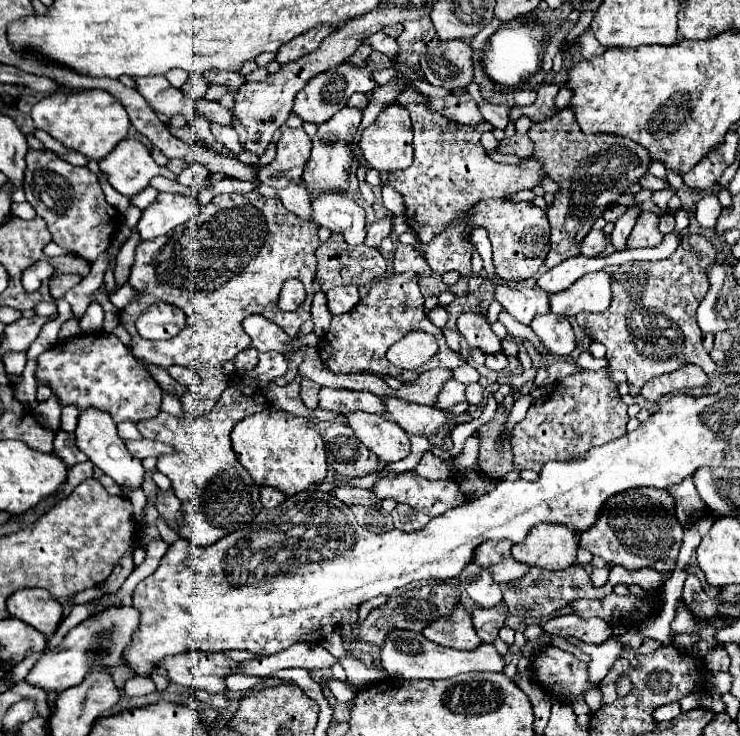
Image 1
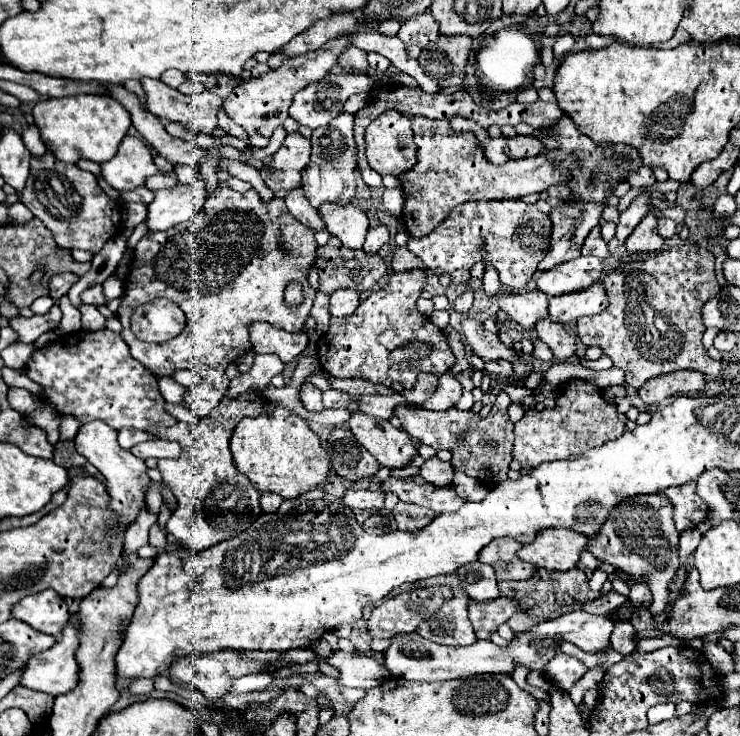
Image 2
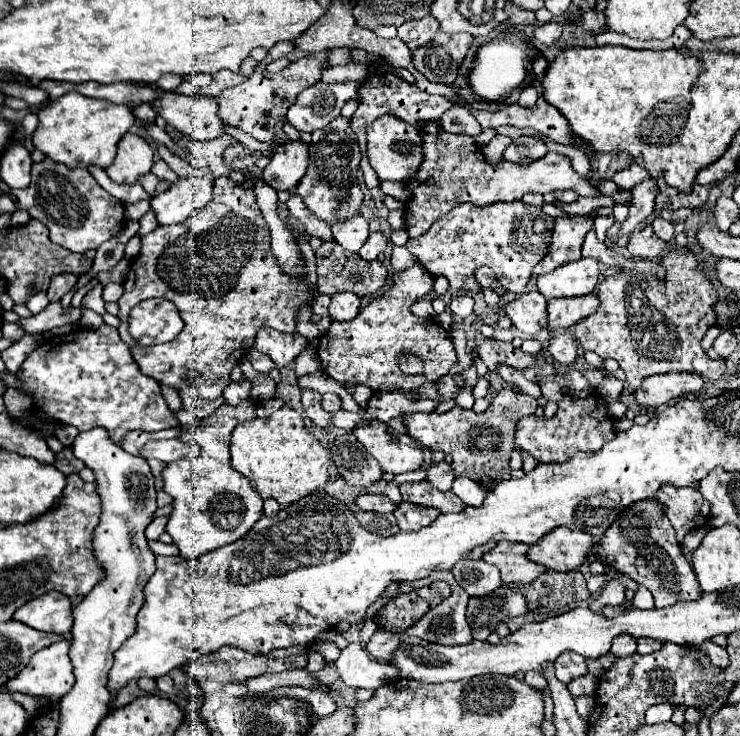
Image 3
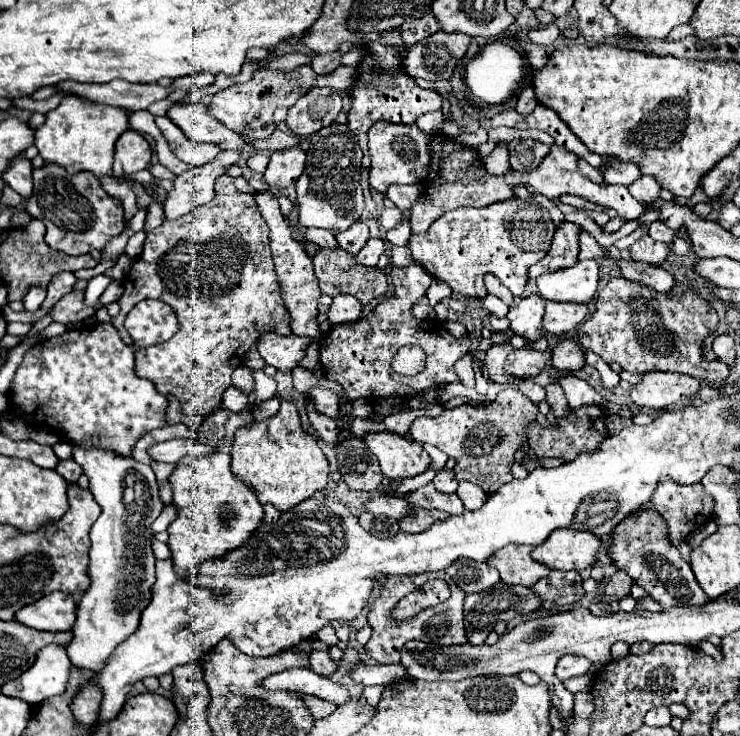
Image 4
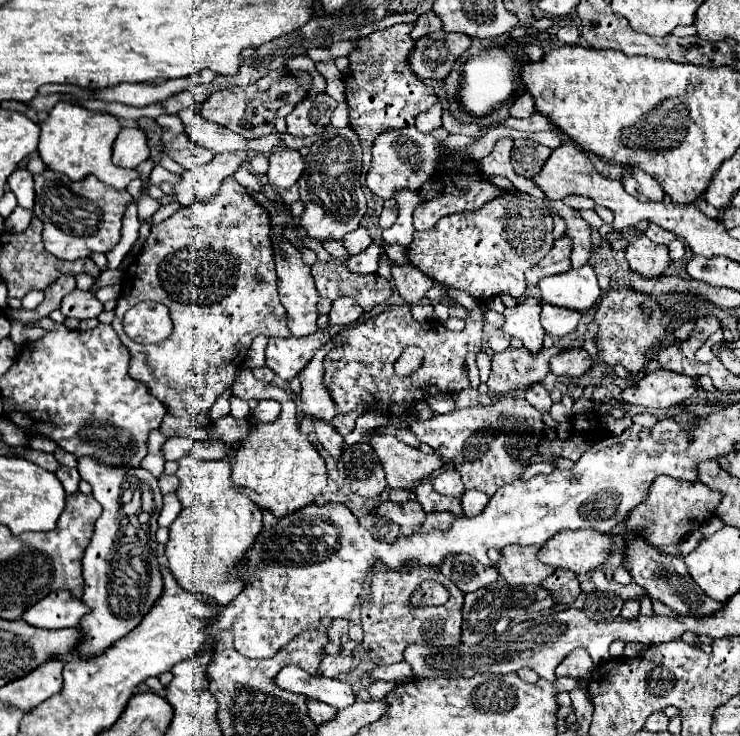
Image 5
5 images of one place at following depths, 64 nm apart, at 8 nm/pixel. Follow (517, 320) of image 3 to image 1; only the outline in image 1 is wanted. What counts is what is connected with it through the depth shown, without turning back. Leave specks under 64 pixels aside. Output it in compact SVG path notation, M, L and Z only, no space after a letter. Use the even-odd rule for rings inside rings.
M496 284L494 292L496 292L496 300L504 306L504 310L510 312L522 324L530 324L536 314L550 312L548 292L540 288Z

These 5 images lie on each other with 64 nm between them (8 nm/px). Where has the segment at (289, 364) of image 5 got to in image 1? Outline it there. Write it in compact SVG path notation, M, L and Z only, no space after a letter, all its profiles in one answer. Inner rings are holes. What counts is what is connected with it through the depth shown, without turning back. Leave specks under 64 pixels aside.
M250 314L244 322L244 332L252 338L252 346L258 352L280 352L280 354L288 354L304 344L308 344L306 336L300 338L290 338L288 334L284 334L274 322L266 320L260 314Z

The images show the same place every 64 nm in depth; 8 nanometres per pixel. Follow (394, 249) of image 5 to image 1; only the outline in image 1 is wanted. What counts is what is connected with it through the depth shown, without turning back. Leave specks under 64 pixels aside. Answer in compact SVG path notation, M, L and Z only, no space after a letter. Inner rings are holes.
M398 244L394 252L394 274L402 274L402 272L416 272L420 276L432 274L422 252L418 252L414 246Z

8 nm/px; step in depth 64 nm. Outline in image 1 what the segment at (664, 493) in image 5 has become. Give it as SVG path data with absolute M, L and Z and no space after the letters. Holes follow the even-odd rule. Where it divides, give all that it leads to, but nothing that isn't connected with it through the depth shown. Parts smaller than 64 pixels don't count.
M684 478L678 486L670 486L668 490L676 500L676 512L682 524L692 524L706 514L706 504L700 500L692 478Z

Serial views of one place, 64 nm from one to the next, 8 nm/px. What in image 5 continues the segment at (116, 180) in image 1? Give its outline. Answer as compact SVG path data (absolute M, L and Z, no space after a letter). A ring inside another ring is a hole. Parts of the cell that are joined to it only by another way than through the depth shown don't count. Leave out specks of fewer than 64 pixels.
M122 128L114 142L114 164L120 168L136 168L150 158L146 134L140 128Z

